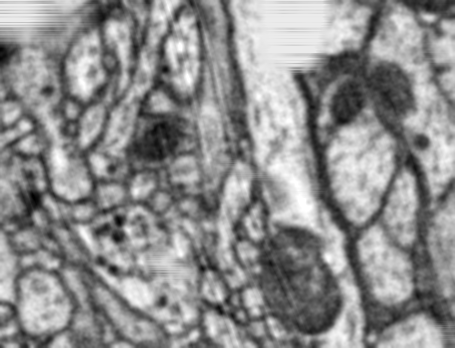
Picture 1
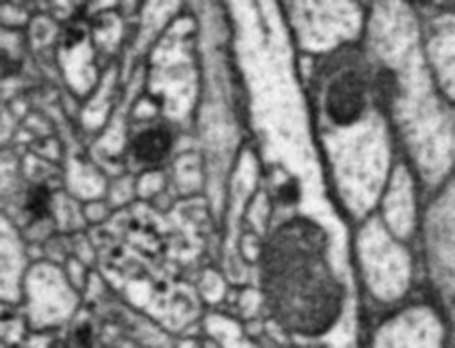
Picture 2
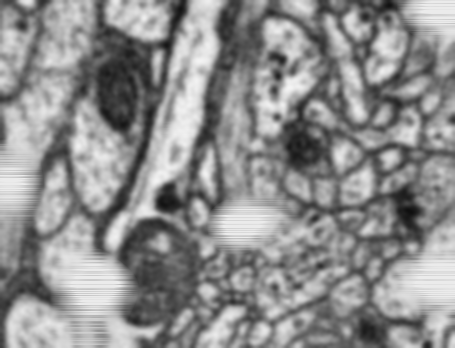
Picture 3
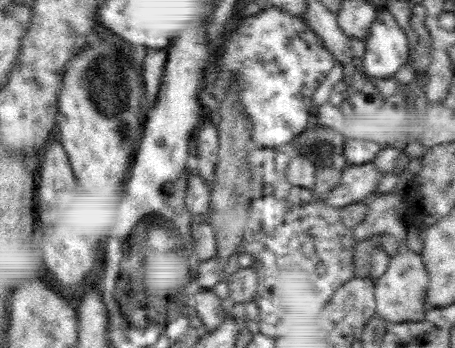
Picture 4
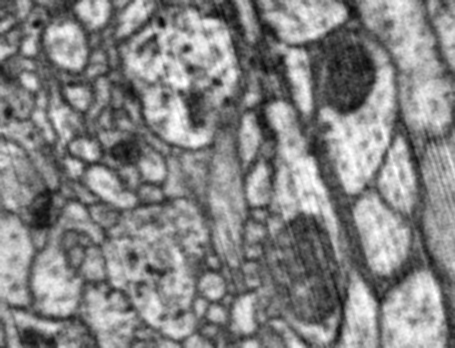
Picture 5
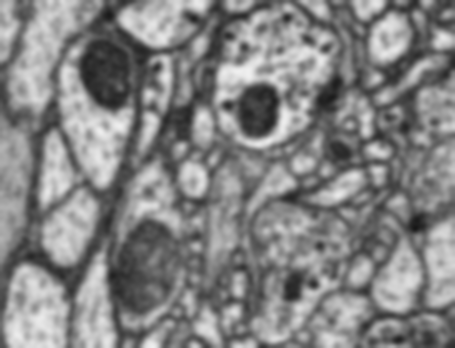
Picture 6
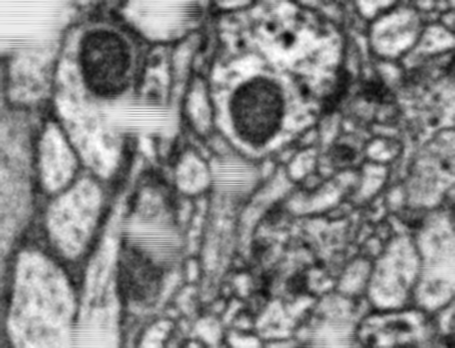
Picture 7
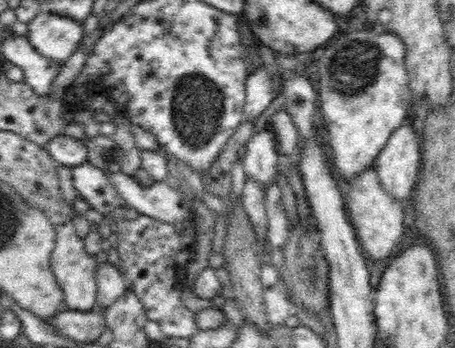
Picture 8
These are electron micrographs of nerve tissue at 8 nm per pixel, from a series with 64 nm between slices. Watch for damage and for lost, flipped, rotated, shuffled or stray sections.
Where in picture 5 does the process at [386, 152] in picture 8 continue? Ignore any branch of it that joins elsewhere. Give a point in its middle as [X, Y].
[397, 182]

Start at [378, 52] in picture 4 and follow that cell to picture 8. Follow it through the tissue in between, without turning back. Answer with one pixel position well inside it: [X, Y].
[54, 37]

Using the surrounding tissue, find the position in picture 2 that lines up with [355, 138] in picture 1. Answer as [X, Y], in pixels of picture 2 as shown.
[354, 139]

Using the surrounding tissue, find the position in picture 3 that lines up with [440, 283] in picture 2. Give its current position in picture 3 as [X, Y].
[7, 285]

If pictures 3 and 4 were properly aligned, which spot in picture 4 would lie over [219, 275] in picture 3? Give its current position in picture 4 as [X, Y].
[217, 281]

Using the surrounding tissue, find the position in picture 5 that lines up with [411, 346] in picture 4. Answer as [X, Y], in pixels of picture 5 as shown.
[43, 346]

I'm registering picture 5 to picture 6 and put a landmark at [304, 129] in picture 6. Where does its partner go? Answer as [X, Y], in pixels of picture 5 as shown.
[150, 130]

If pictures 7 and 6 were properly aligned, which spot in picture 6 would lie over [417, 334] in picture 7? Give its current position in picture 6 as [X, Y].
[420, 336]

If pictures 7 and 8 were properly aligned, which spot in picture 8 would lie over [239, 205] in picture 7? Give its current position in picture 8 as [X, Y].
[216, 205]

